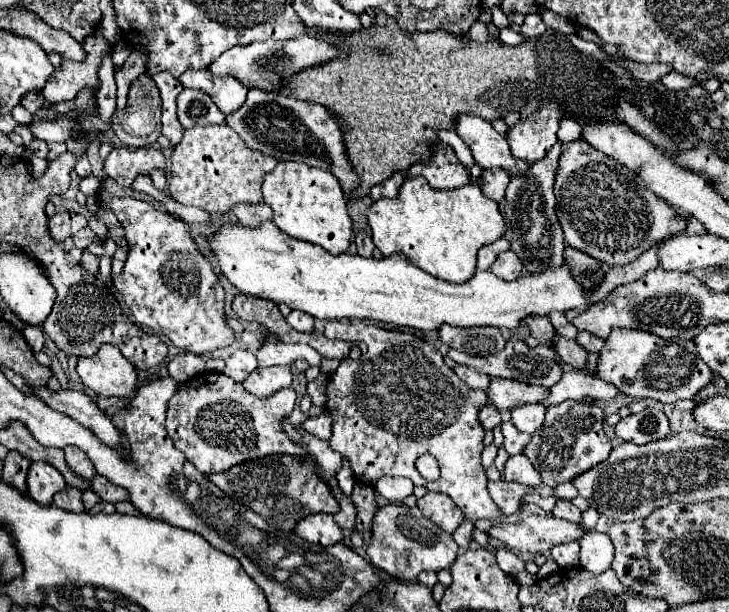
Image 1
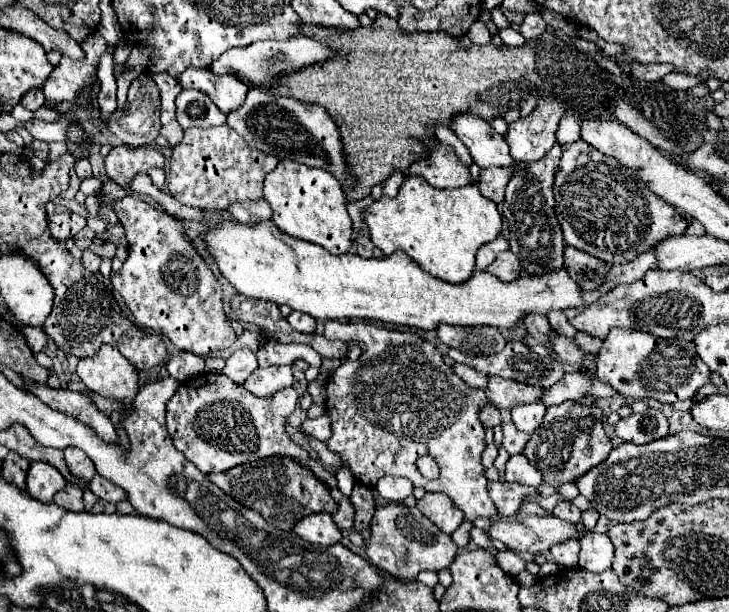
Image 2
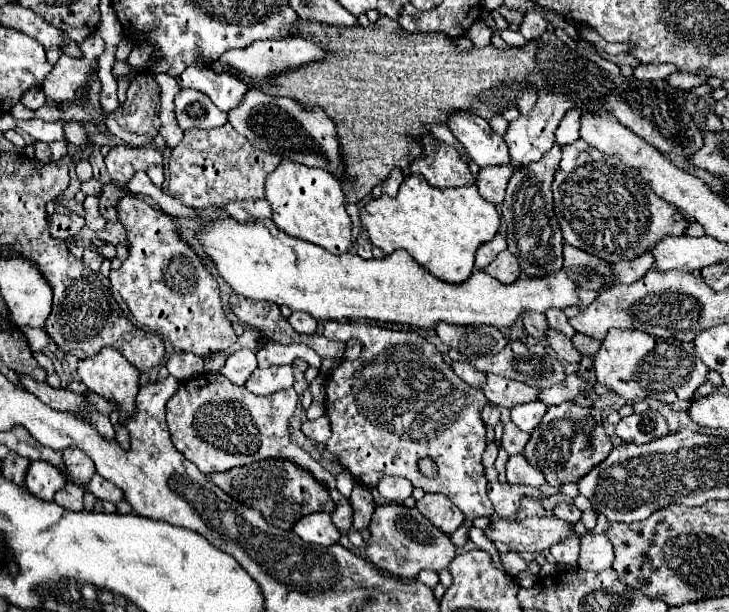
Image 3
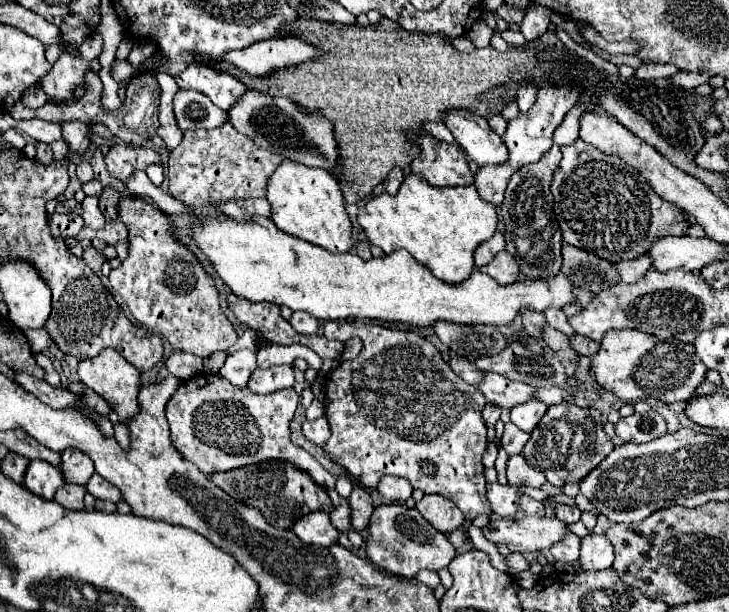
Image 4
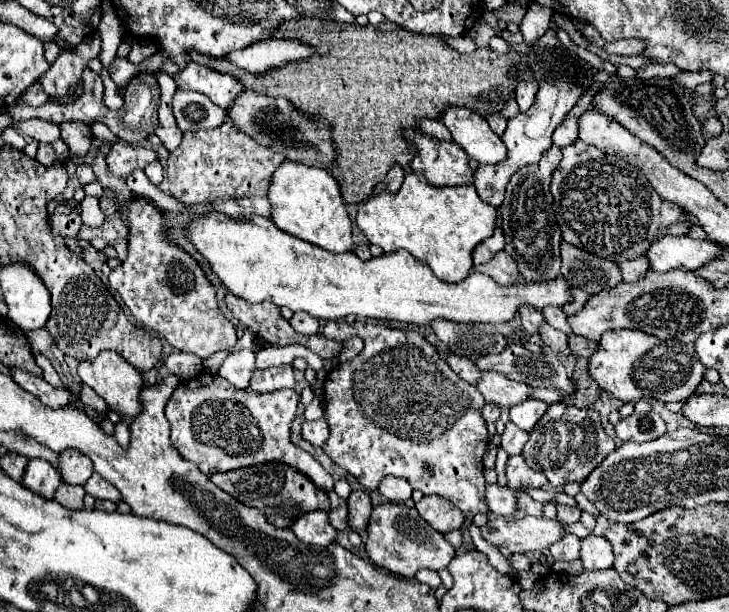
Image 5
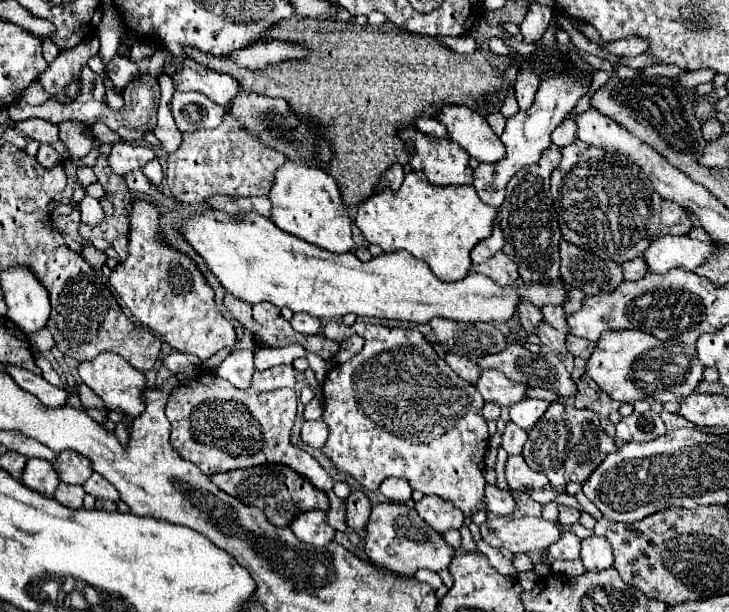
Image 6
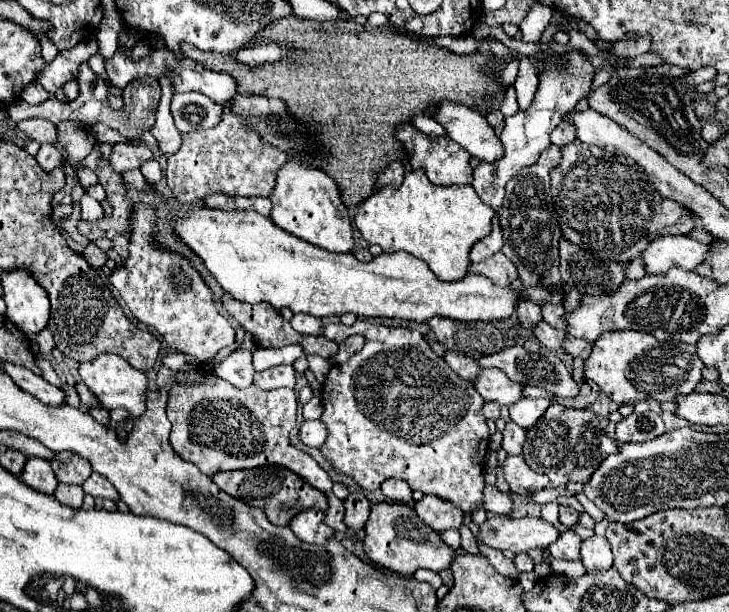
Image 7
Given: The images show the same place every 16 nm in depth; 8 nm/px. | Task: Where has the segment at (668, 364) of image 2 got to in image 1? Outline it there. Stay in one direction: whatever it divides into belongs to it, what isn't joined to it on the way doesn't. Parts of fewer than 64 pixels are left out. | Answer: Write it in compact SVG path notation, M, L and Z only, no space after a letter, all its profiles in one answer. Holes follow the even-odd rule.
M616 328L600 350L598 376L612 382L620 392L632 398L652 398L662 404L692 400L712 382L712 370L700 360L692 340L664 340L652 332Z

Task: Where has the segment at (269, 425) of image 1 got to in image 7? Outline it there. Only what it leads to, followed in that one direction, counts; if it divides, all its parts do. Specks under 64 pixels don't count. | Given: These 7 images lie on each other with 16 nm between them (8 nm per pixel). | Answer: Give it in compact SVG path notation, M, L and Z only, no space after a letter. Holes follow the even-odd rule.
M206 376L198 384L176 384L170 388L166 406L168 420L172 422L170 444L184 460L196 464L206 476L278 464L290 468L320 492L330 492L334 482L330 480L328 472L320 468L320 464L310 454L294 448L288 440L296 420L296 404L296 392L290 388L264 392L250 386L238 390L216 376Z

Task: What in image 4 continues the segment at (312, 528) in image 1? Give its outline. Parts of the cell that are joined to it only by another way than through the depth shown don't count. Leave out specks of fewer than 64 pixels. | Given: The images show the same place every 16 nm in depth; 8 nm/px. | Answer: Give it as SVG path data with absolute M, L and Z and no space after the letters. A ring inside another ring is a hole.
M312 512L310 516L302 516L292 526L292 530L300 540L308 544L318 544L318 546L330 546L338 542L338 536L340 536L340 532L332 528L330 514L326 512Z

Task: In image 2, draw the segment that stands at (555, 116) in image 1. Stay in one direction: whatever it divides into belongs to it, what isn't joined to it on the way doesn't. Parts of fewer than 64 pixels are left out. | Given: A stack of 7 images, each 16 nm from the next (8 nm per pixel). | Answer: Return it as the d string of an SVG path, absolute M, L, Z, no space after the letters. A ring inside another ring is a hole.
M542 96L536 110L528 118L514 122L506 132L512 158L526 164L540 160L556 144L556 130L562 116L564 104L552 100L552 96Z

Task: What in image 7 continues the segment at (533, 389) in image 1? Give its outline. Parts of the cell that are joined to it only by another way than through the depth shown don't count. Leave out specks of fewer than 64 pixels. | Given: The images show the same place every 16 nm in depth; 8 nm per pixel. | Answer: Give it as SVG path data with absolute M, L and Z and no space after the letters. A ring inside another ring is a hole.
M496 368L480 370L474 386L486 402L498 402L500 406L512 406L524 398L524 386L508 380L508 376Z

